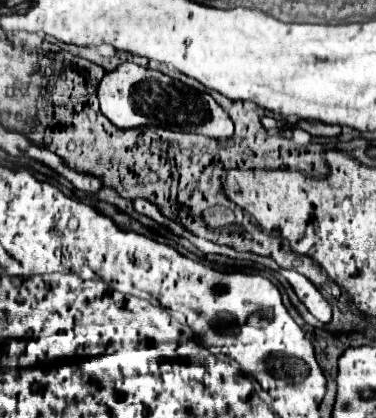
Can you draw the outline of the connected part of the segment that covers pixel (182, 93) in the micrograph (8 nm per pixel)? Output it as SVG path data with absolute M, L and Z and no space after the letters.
M120 64L116 70L106 72L98 84L98 102L102 114L118 128L144 128L162 126L174 132L194 132L216 140L230 138L234 124L222 106L206 92L198 92L162 72L144 68L140 64Z

